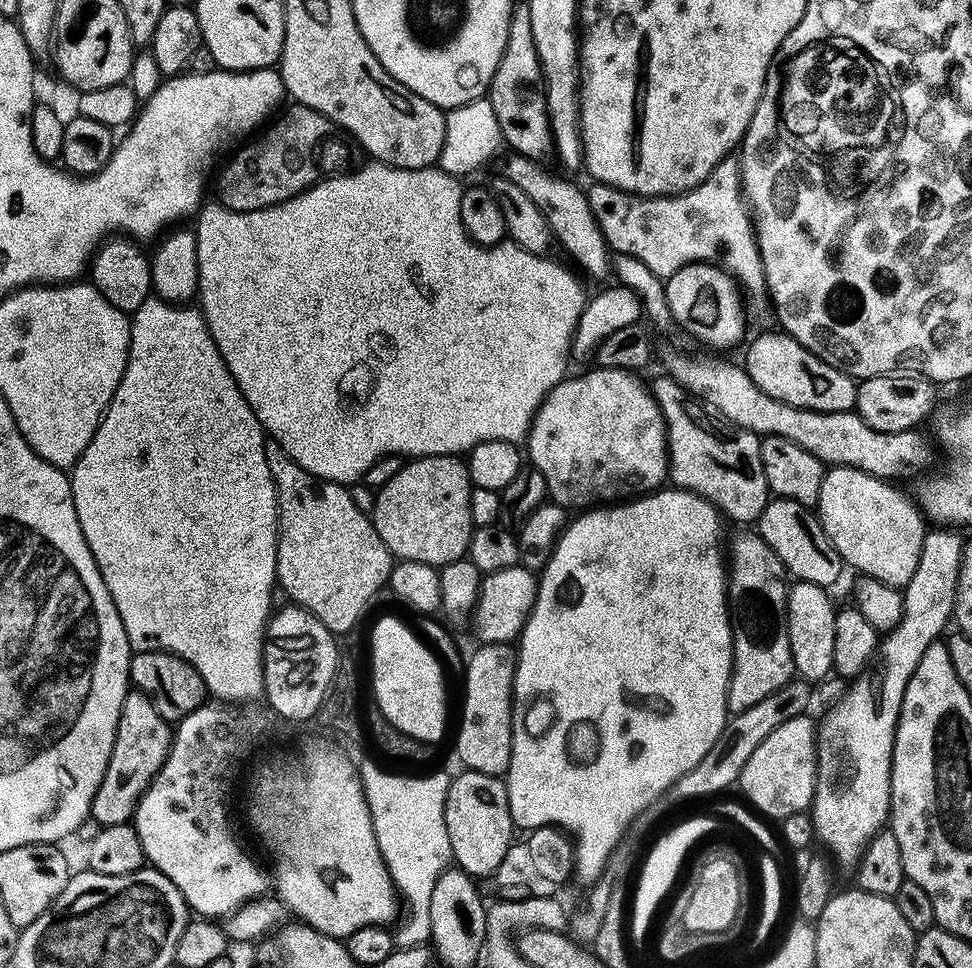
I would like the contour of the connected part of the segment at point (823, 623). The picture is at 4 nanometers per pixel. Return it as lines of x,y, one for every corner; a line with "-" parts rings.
795,581
788,589
784,615
788,617
790,654
795,675
807,682
824,680
833,671
834,622
838,604
832,601
833,593
814,582

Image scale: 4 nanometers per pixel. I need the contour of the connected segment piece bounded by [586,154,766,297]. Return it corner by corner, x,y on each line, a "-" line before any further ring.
729,154
725,160
718,162
715,170
698,186
689,192
679,192
676,196
635,196
632,192
623,192
609,184
592,182
589,185
586,193
590,211
613,253
621,252
638,258
638,262
650,266
650,270
654,270
654,274
661,278
672,276
687,264
719,262
747,295
748,292
752,296
765,295
764,267
756,245
750,209
744,193
740,191
740,161
735,155

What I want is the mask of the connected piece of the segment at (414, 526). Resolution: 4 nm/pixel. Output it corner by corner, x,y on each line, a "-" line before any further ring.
459,455
454,456
417,456
409,459
384,485
380,488
380,493
376,496
376,501
370,507
370,515
372,517
372,525
374,530
378,530
378,538
382,538
382,542
388,547
389,552
397,561
409,560
410,562
426,562
433,568
439,570
442,565
449,564
455,560
463,560
468,555
468,543
474,531
474,525
470,518
470,494
474,487
472,479
468,477
467,463

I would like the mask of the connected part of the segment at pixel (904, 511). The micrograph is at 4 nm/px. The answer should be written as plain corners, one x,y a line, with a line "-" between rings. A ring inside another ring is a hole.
829,467
824,474
822,490
814,508
820,518
820,525
826,530
826,538
834,542
834,550
844,559
849,569
857,568
860,576
878,578
878,582
886,582
886,586
898,589
908,587
910,578
914,578
914,570
918,570
918,558
922,554
926,517
920,511
917,501
903,496
896,489
895,483
879,480
860,468

